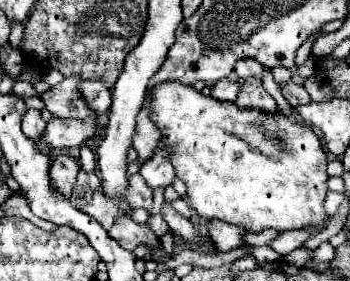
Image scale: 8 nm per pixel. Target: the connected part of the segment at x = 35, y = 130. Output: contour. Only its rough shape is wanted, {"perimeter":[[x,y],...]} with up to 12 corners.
{"perimeter":[[26,109],[22,131],[38,143],[46,121],[40,111]]}

